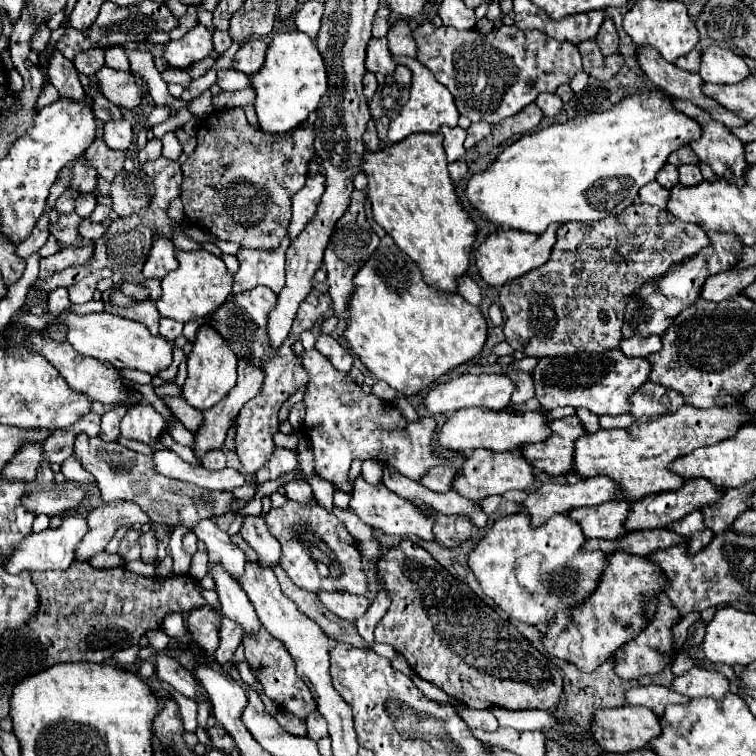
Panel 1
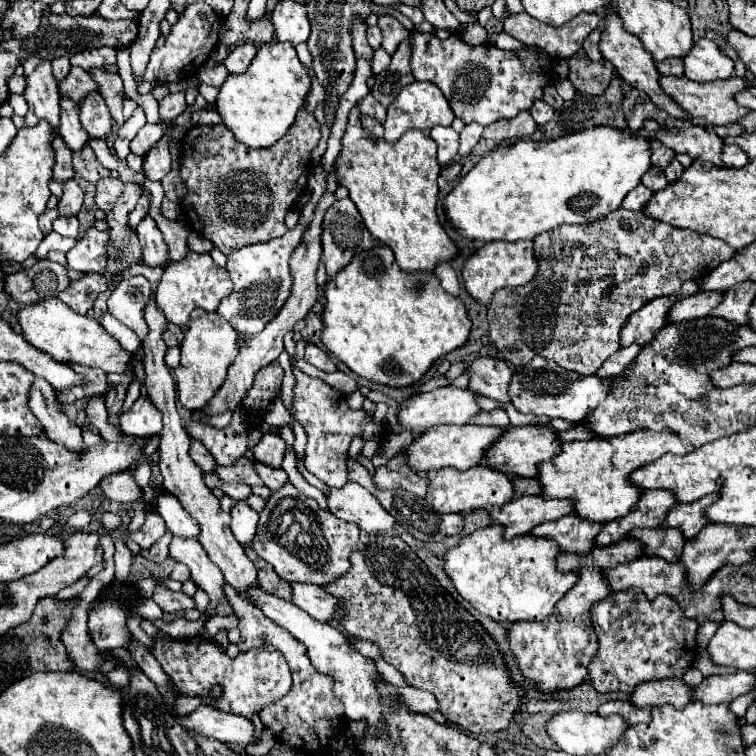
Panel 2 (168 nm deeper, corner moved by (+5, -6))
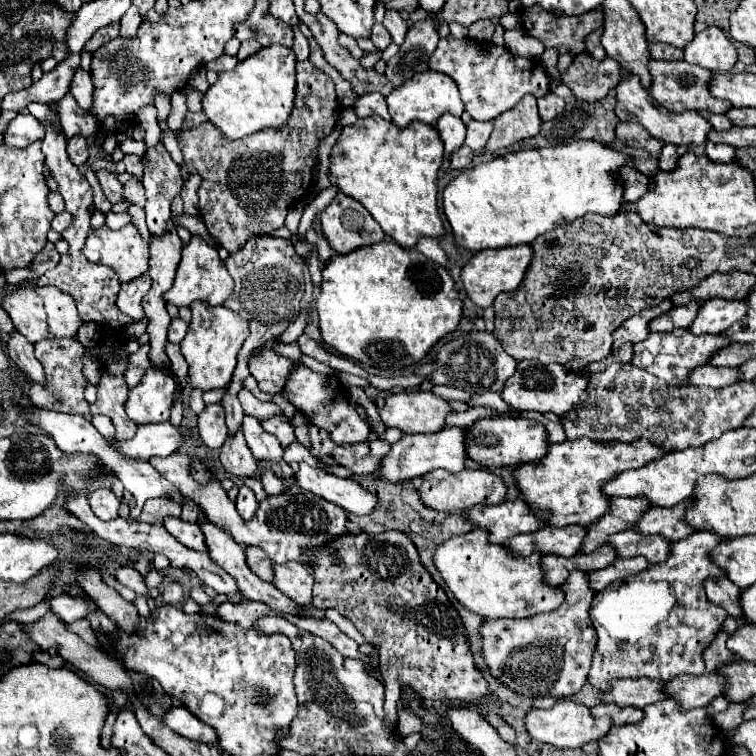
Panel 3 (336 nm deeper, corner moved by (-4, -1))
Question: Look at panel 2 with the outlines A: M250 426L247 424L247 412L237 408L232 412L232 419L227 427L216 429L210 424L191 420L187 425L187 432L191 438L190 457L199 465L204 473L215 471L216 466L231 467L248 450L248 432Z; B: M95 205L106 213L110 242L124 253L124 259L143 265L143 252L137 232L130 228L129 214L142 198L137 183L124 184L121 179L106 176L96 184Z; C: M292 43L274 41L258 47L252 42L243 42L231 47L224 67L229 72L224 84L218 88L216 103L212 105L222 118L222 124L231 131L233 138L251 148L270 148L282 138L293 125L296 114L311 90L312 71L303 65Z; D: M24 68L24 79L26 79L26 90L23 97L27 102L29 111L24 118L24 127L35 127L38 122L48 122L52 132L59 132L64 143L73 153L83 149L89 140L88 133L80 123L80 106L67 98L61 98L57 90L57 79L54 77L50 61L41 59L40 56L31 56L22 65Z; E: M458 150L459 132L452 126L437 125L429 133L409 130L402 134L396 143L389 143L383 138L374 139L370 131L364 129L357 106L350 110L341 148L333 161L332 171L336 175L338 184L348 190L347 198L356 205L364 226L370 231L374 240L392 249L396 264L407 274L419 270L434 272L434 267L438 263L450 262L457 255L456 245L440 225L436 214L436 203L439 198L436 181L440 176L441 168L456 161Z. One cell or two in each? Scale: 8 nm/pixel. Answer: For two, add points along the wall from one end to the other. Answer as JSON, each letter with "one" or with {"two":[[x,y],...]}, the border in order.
{"A":{"two":[[191,440],[197,439],[209,452],[216,465]]},"B":{"two":[[125,185],[116,200],[107,214]]},"C":{"two":[[258,47],[246,68],[239,73],[229,74]]},"D":{"two":[[61,98],[59,100],[60,112],[57,131]]},"E":{"two":[[428,133],[436,145],[436,159],[441,167]]}}

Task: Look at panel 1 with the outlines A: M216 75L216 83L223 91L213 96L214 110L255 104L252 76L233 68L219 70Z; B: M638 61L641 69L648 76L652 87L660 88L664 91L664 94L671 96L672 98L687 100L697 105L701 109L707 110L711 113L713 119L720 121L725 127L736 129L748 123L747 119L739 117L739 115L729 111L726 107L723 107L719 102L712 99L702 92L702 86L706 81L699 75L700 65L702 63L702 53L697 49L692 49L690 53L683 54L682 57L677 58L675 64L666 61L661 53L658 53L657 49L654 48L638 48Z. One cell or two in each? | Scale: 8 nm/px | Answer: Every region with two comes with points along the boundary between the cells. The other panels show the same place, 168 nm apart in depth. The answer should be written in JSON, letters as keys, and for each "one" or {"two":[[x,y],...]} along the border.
{"A":{"two":[[251,87],[234,91],[223,91]]},"B":{"two":[[673,64],[685,70],[697,73]]}}

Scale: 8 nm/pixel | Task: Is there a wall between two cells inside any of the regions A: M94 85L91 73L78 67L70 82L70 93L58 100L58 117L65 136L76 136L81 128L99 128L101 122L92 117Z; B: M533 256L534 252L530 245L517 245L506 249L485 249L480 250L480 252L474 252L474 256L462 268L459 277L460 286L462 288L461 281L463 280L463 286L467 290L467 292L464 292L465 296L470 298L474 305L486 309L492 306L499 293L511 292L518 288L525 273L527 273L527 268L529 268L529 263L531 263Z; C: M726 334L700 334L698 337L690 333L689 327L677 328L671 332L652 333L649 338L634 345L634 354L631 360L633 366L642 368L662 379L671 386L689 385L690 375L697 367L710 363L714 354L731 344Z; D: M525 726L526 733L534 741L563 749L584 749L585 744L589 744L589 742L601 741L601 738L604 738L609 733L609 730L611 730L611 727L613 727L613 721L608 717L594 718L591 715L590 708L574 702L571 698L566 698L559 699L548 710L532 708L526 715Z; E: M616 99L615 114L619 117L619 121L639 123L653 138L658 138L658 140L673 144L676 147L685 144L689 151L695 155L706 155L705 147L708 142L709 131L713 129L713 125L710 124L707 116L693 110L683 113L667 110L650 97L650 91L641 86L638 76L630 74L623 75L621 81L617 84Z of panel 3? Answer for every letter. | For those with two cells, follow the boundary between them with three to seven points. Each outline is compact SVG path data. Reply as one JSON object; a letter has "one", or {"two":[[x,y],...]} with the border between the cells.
{"A":{"two":[[69,93],[78,105],[90,113]]},"B":"one","C":"one","D":"one","E":"one"}

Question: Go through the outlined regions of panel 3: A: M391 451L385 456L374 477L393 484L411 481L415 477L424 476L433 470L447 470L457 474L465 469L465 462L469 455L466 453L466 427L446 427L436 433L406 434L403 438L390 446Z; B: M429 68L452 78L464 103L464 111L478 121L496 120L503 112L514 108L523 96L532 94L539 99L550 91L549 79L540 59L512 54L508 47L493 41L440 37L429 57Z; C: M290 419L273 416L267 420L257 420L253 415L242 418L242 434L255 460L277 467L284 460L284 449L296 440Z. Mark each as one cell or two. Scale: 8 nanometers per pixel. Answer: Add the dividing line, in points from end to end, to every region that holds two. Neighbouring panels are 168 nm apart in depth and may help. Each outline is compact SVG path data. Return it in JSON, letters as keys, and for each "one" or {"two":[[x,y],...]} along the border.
{"A":"one","B":"one","C":{"two":[[261,422],[261,425],[284,448]]}}

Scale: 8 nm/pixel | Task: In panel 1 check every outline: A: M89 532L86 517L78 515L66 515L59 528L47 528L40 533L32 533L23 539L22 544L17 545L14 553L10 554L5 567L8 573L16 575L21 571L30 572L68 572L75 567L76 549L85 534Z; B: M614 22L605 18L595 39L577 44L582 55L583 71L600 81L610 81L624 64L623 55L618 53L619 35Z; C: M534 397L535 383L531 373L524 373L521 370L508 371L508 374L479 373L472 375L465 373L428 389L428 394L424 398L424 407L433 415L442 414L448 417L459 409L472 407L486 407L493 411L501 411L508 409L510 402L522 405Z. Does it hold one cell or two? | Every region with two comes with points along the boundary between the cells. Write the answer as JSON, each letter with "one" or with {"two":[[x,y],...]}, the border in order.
{"A":"one","B":{"two":[[594,39],[598,48],[604,54],[617,52]]},"C":{"two":[[507,374],[516,384],[516,389],[510,396],[511,401]]}}

